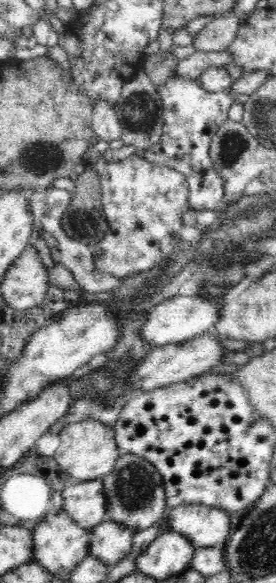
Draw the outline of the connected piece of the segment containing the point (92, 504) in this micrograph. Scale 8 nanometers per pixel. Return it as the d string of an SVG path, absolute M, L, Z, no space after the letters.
M100 478L84 482L66 481L62 490L63 510L80 526L92 529L106 520L106 497Z

